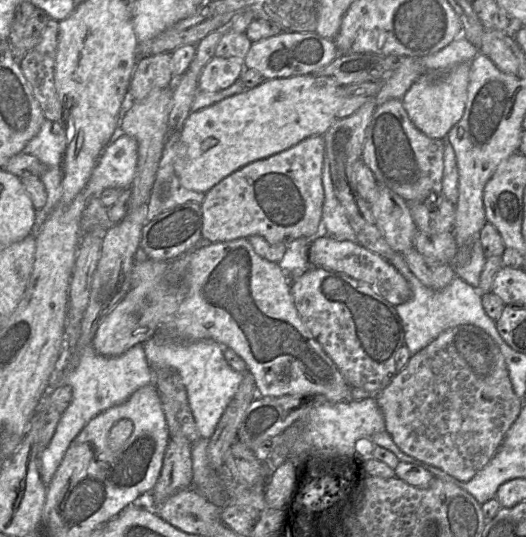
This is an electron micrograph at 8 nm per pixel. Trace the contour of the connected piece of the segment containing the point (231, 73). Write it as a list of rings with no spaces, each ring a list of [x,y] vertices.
[[[213,56],[199,76],[199,90],[213,93],[227,89],[239,80],[243,72],[243,60]]]

